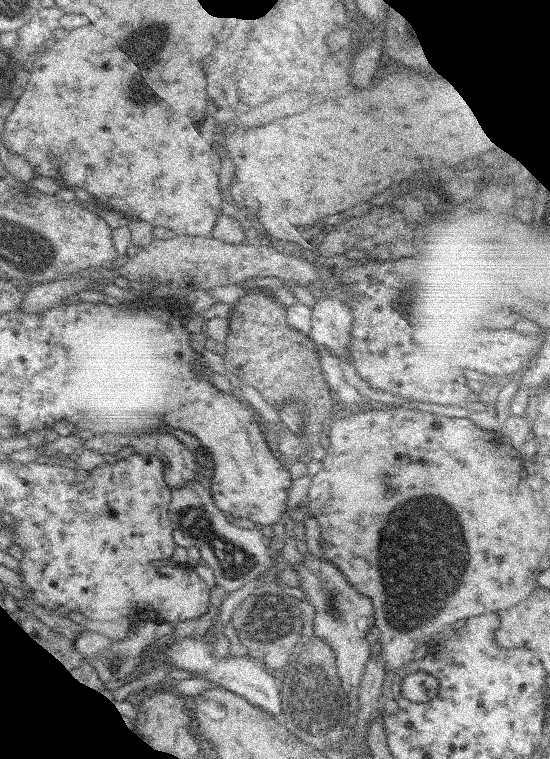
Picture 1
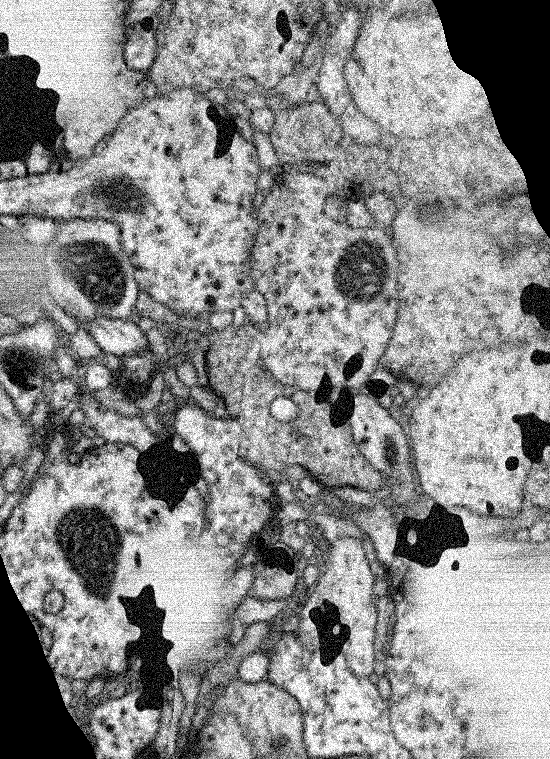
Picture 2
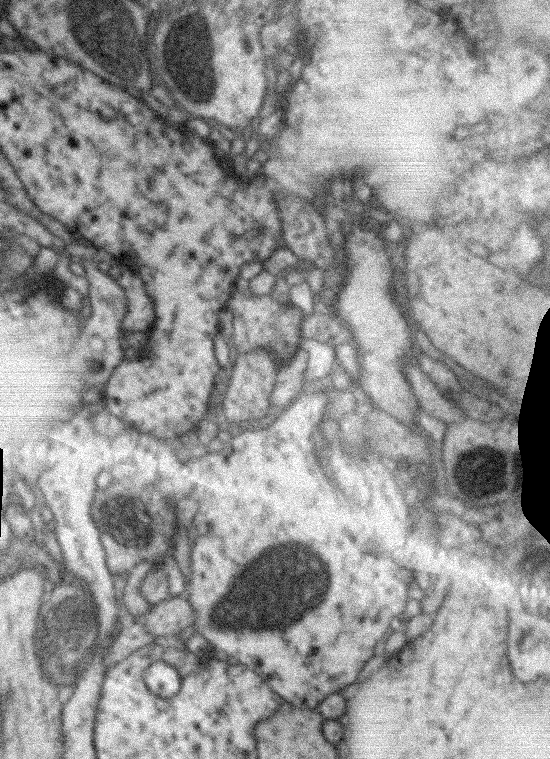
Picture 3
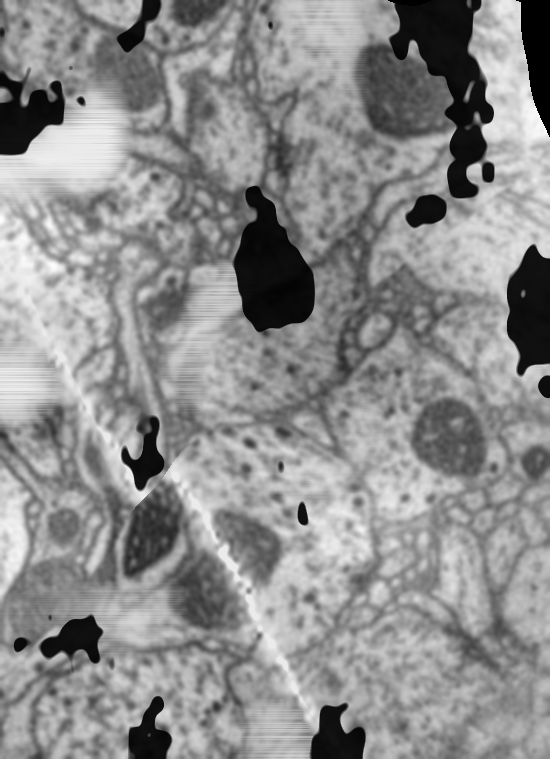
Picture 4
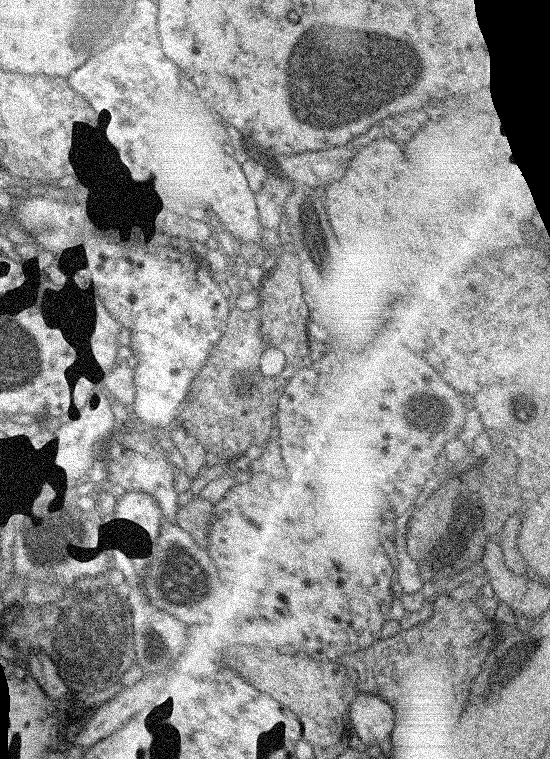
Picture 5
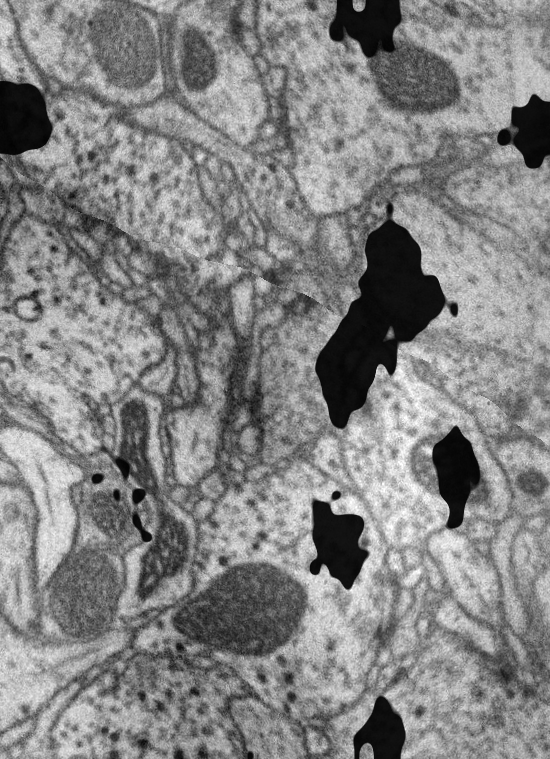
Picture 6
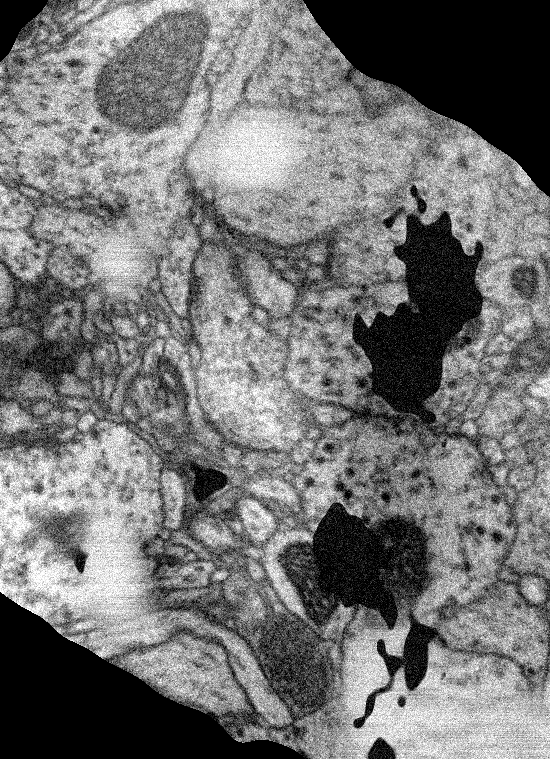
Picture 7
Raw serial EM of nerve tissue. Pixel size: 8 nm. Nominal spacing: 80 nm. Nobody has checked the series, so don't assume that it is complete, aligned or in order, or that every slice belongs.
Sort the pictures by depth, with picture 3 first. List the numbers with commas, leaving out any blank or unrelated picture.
3, 1, 6, 4, 7, 2, 5

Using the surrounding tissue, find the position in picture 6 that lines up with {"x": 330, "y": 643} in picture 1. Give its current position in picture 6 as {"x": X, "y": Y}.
{"x": 132, "y": 579}

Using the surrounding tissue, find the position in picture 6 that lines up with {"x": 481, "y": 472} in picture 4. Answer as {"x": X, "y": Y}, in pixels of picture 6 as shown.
{"x": 480, "y": 493}

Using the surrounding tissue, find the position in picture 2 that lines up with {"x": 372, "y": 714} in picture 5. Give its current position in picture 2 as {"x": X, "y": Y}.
{"x": 140, "y": 48}

